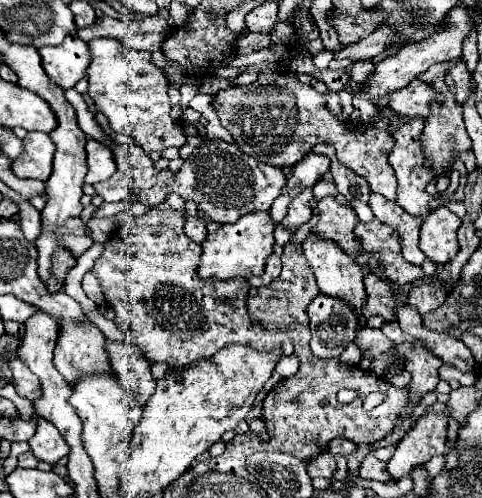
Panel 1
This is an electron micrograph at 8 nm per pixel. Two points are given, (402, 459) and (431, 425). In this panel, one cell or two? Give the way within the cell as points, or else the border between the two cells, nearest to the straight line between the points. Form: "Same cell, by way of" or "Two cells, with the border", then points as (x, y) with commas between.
Same cell, by way of (414, 440)

